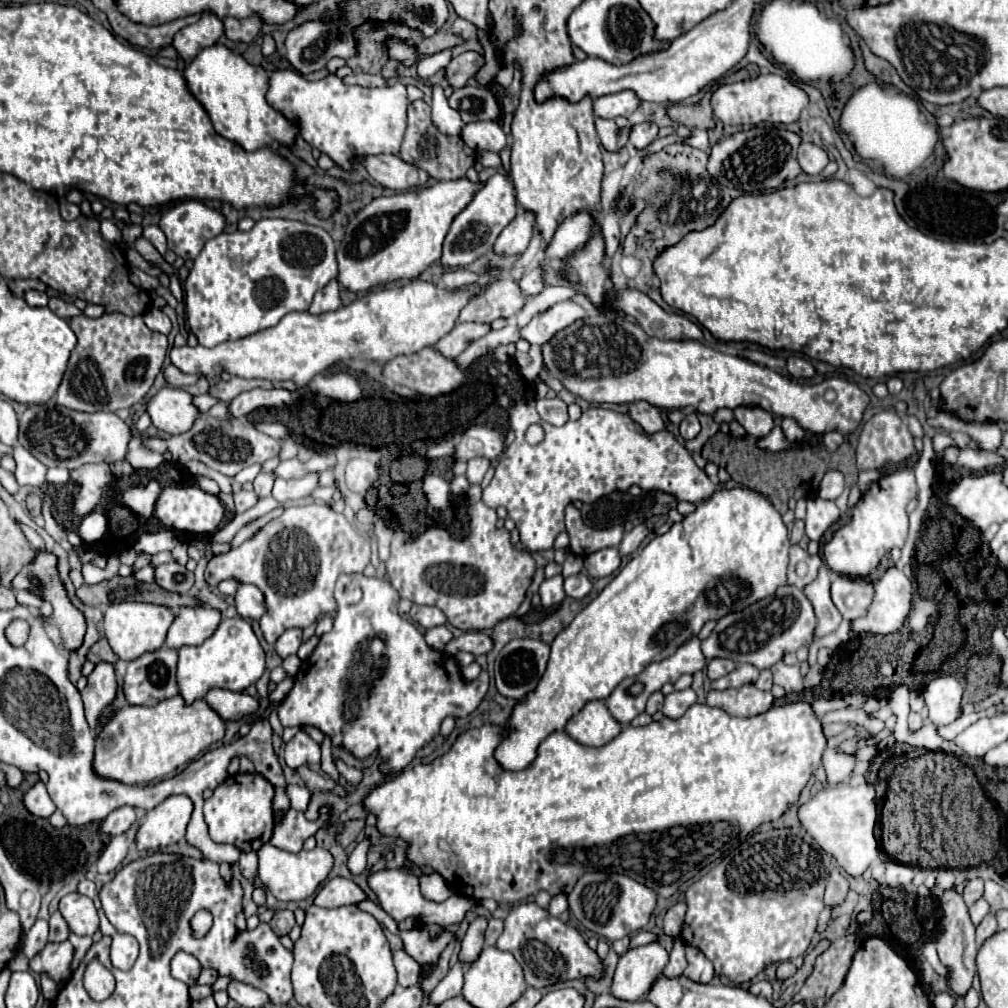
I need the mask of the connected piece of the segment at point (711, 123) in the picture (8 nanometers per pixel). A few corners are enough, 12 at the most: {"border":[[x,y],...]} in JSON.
{"border":[[709,95],[697,105],[671,105],[675,123],[713,129],[715,117]]}

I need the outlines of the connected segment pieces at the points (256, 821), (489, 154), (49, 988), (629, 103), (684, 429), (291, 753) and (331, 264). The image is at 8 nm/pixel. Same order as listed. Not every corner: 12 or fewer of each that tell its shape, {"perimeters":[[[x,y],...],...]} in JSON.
{"perimeters":[[[227,777],[205,801],[215,843],[259,851],[274,828],[274,787]],[[481,151],[477,155],[483,167],[499,167],[499,155],[493,151]],[[46,974],[41,975],[40,989],[45,999],[55,999],[58,985]],[[635,91],[595,99],[595,115],[629,117],[641,105]],[[695,413],[683,419],[679,431],[683,439],[695,439],[701,431]],[[303,729],[285,745],[291,769],[321,761],[321,747]],[[259,219],[185,281],[203,347],[307,311],[335,277],[325,229]]]}

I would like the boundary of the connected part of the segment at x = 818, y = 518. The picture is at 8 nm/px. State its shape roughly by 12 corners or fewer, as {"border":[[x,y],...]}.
{"border":[[819,497],[807,499],[805,535],[819,541],[839,519],[839,507]]}

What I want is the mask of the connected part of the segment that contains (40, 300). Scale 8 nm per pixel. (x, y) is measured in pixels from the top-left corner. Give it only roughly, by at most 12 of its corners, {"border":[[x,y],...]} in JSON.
{"border":[[27,291],[31,307],[45,307],[49,297],[39,291]]}

